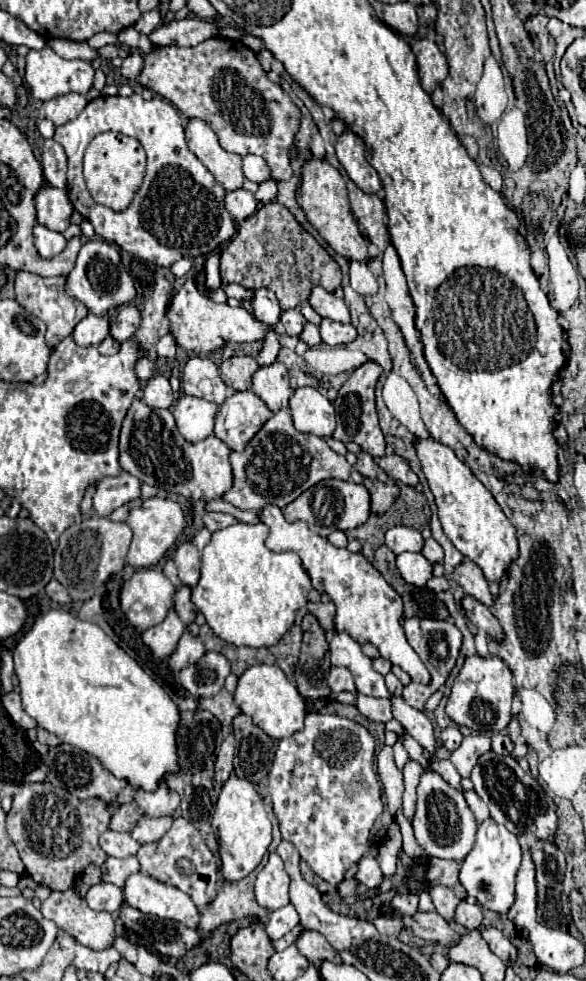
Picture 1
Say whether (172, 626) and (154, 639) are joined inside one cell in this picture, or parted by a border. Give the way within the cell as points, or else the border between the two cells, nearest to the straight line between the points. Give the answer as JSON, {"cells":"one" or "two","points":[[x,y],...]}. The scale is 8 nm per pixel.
{"cells":"one","points":[[170,640]]}

